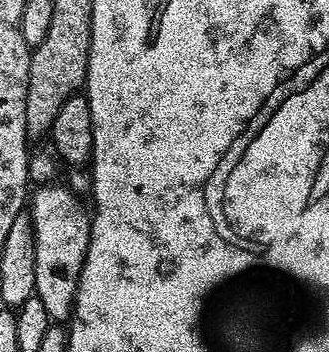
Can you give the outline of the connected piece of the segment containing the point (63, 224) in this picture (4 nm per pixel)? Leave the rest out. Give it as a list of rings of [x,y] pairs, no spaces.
[[[43,186],[30,195],[29,213],[35,237],[35,296],[40,298],[49,318],[63,324],[75,307],[77,280],[91,231],[89,210],[79,203],[73,191],[63,186]]]

